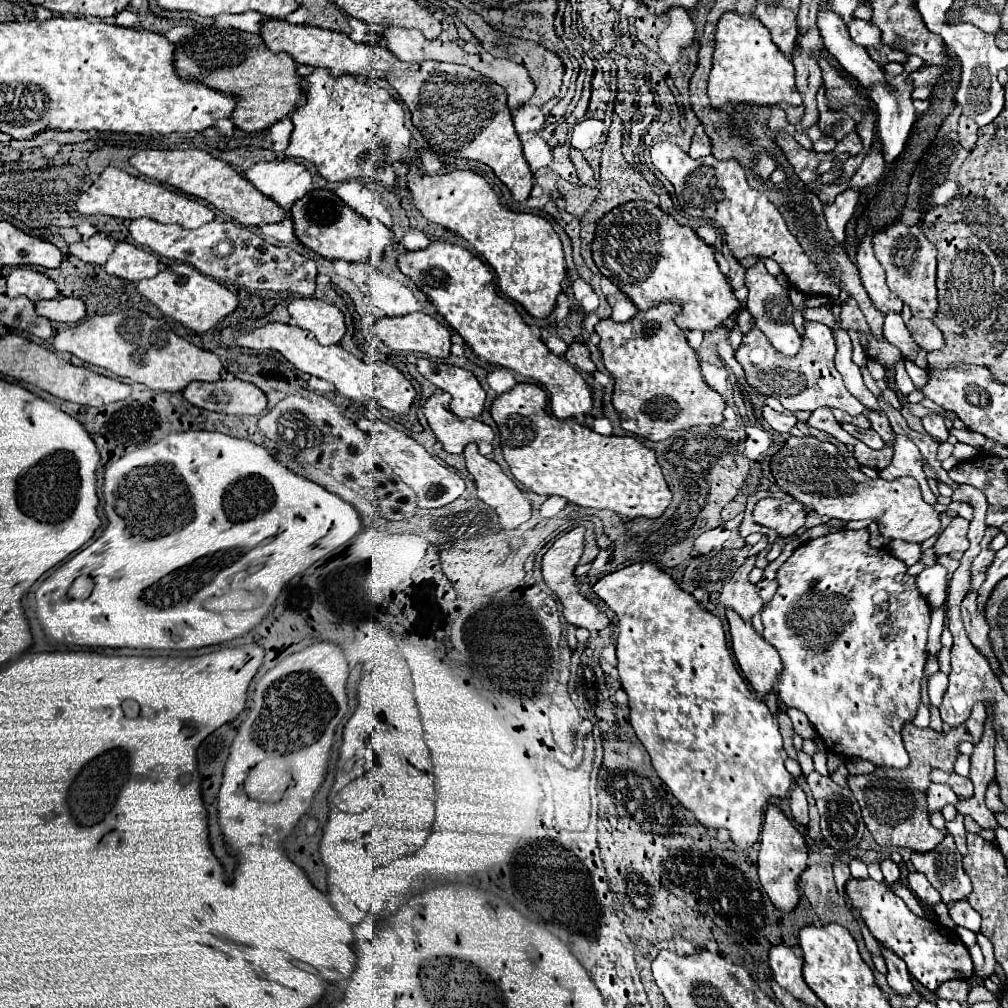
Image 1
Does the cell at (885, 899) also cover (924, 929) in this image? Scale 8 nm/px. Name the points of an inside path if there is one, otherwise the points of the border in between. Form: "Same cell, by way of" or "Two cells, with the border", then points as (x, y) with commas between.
Same cell, by way of (905, 917)

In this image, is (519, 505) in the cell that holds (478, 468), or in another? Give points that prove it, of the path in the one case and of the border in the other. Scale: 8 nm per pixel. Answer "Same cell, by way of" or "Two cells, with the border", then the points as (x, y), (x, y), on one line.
Same cell, by way of (491, 472), (495, 483)

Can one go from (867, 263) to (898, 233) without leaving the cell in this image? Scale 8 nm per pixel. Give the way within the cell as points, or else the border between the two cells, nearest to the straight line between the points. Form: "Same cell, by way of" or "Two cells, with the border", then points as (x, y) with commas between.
Two cells, with the border (873, 236), (873, 250), (877, 260), (884, 268), (887, 286), (897, 298), (904, 302), (904, 305)

